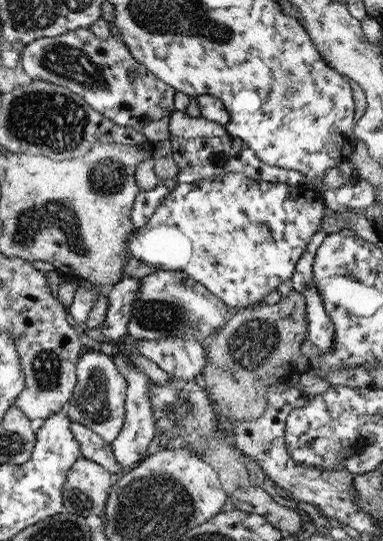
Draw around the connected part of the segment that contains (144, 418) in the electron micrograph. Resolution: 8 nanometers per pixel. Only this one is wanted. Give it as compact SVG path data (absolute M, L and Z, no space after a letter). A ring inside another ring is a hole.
M118 352L113 361L116 363L117 369L120 370L128 382L128 403L125 409L128 415L125 419L125 427L121 429L120 435L116 440L112 441L113 453L119 464L121 465L121 473L133 469L133 467L142 459L148 449L148 445L152 443L154 435L158 432L156 419L154 419L153 405L149 397L150 387L152 384L151 379L141 371L138 371L128 360L126 353Z

